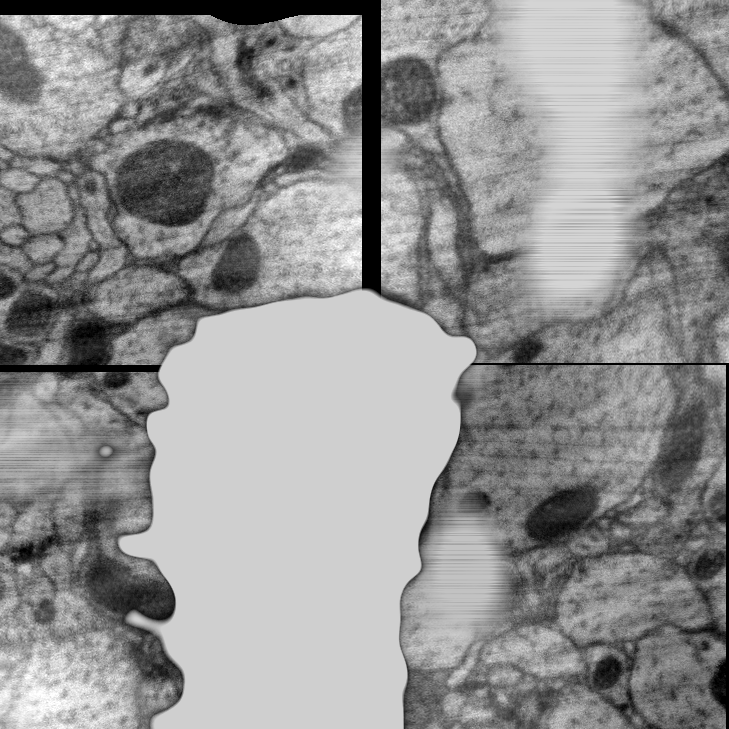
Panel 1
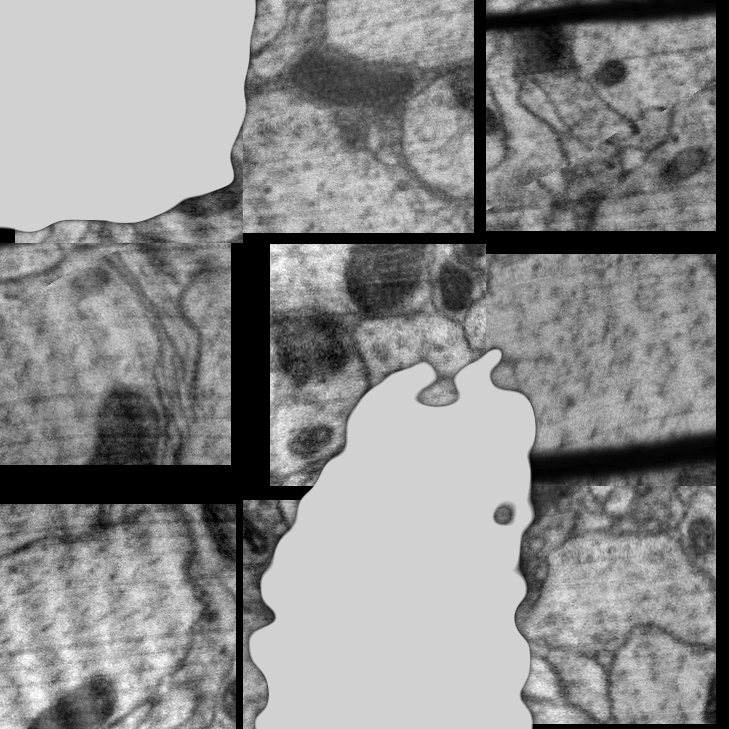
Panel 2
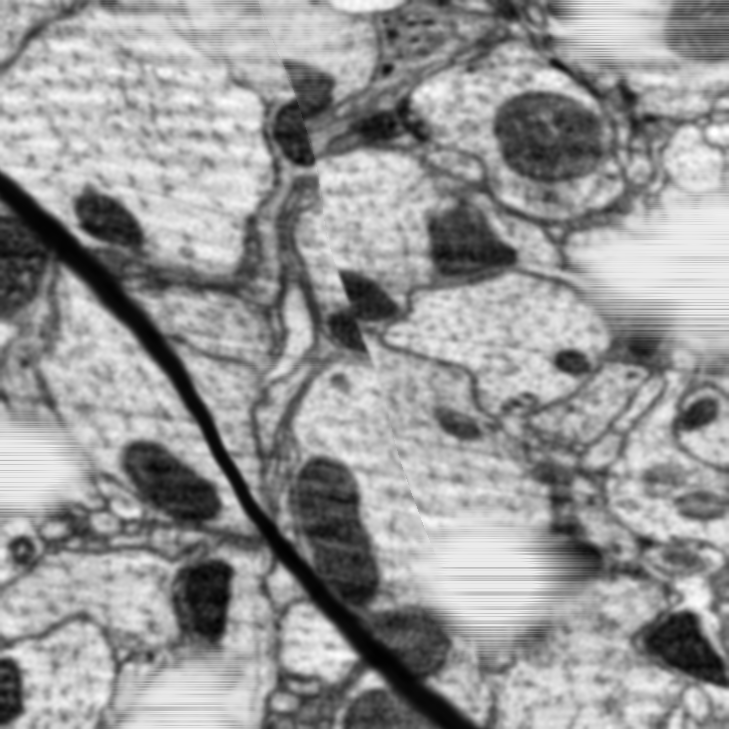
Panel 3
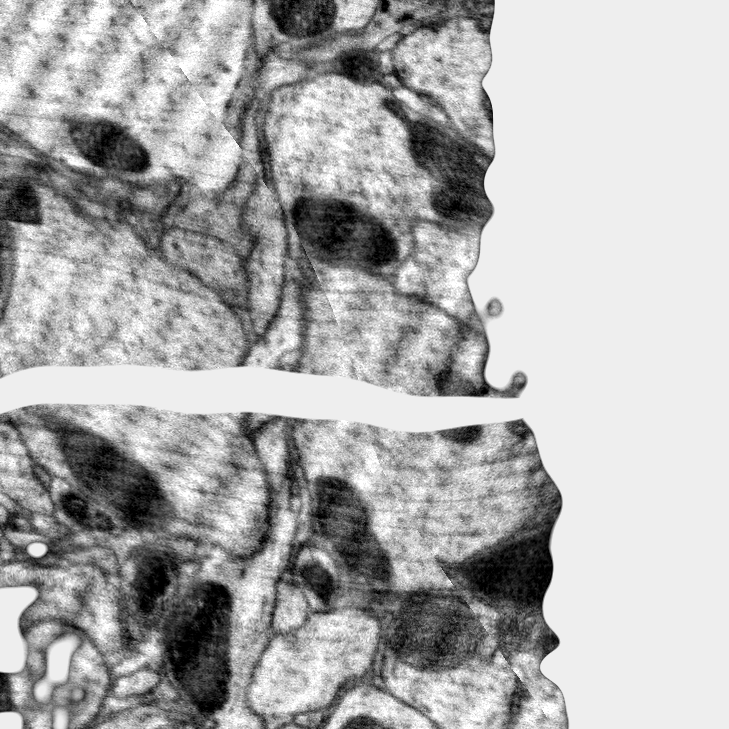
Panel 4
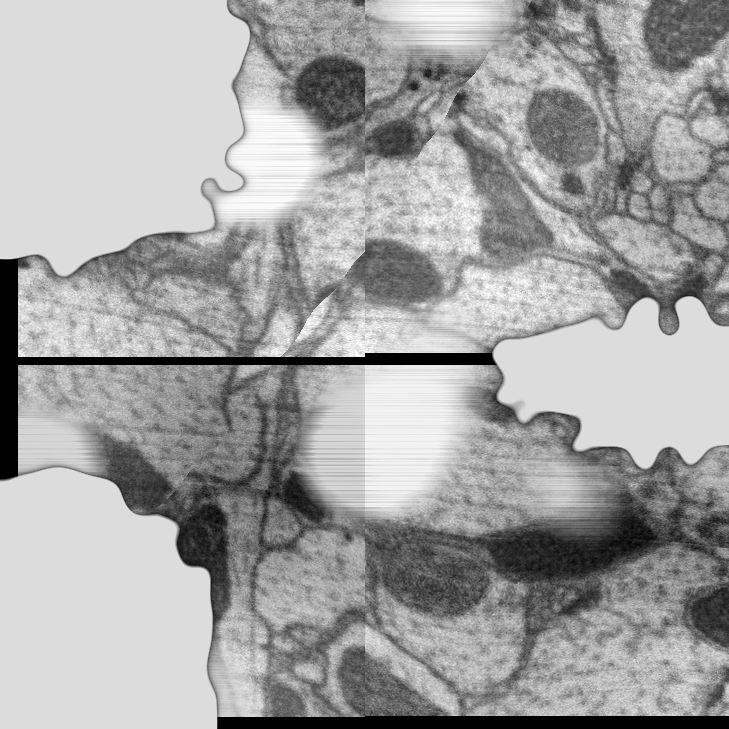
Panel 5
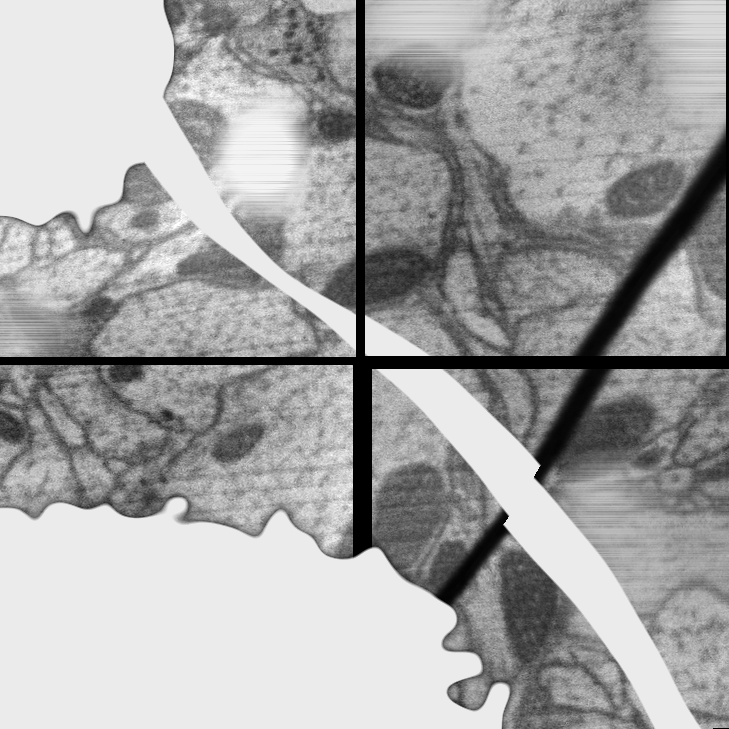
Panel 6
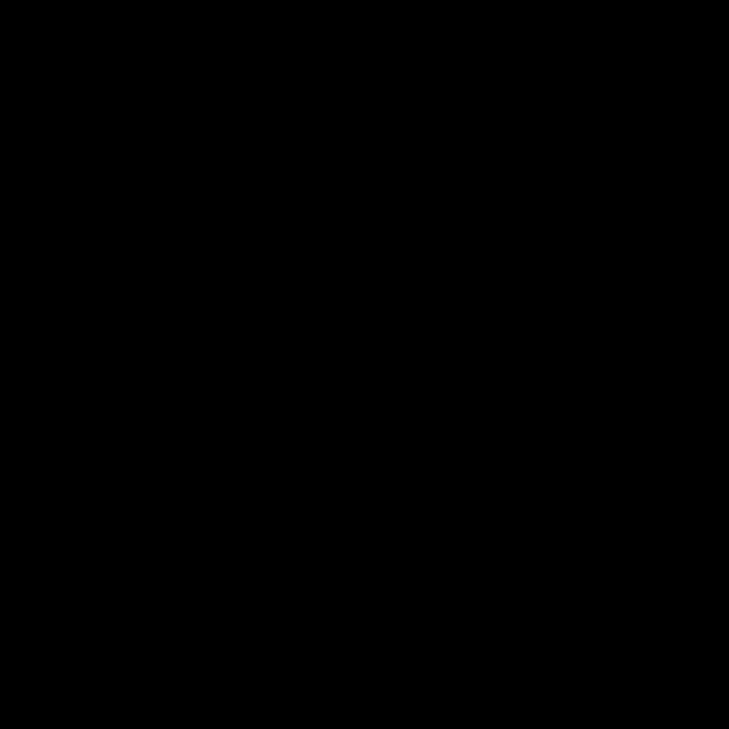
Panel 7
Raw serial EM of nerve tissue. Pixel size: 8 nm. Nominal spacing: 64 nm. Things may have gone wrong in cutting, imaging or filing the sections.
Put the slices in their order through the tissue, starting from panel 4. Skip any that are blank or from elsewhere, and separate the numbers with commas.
4, 5, 6, 3, 2, 1

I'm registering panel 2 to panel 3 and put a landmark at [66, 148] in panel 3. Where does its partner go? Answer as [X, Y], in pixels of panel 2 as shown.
[662, 386]

